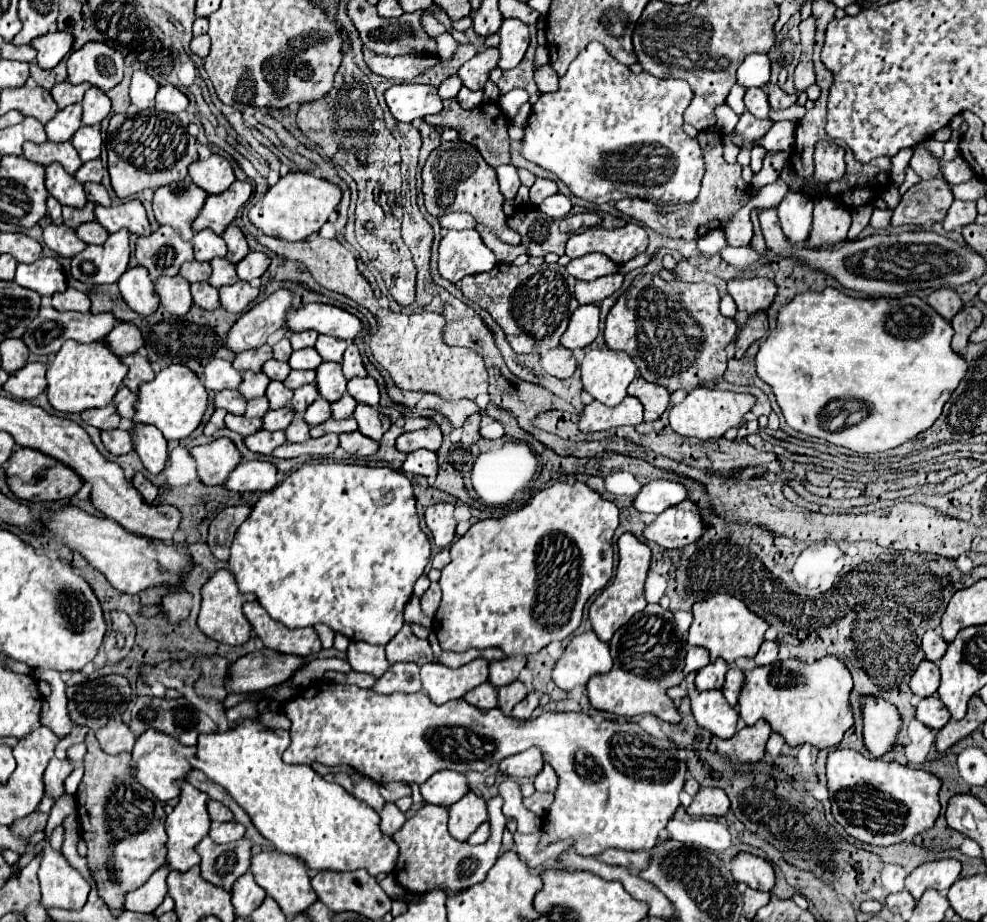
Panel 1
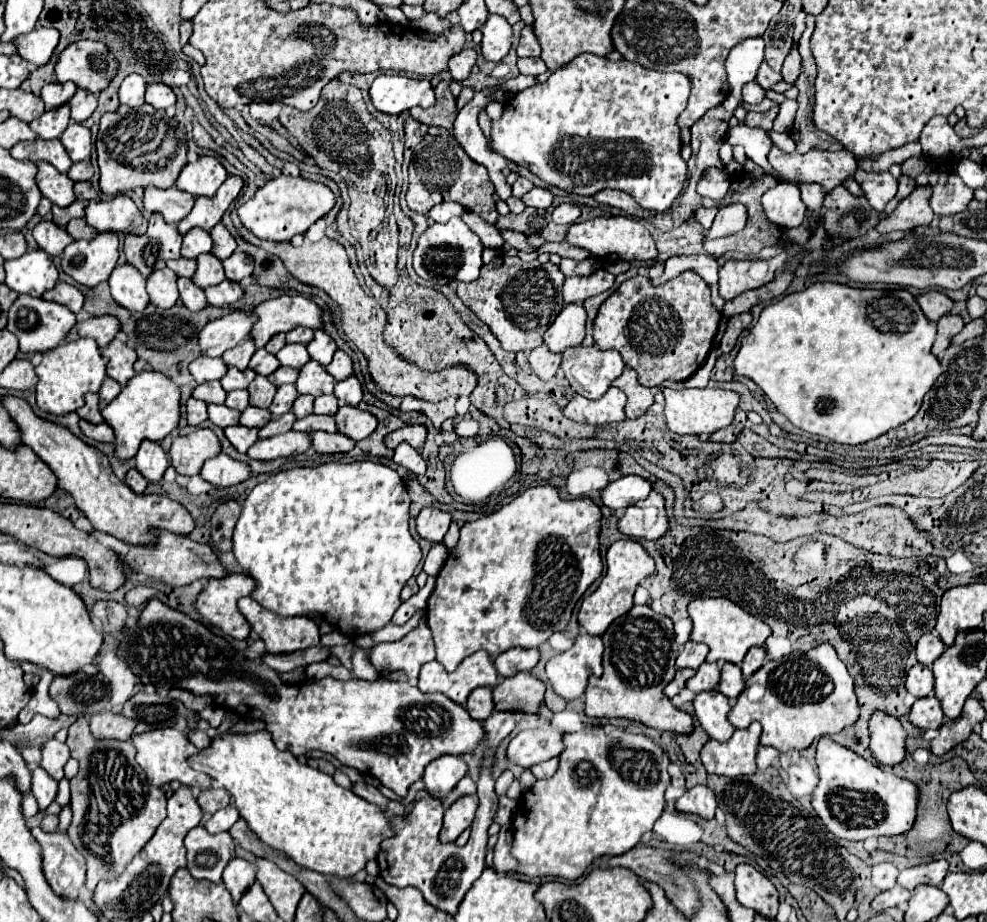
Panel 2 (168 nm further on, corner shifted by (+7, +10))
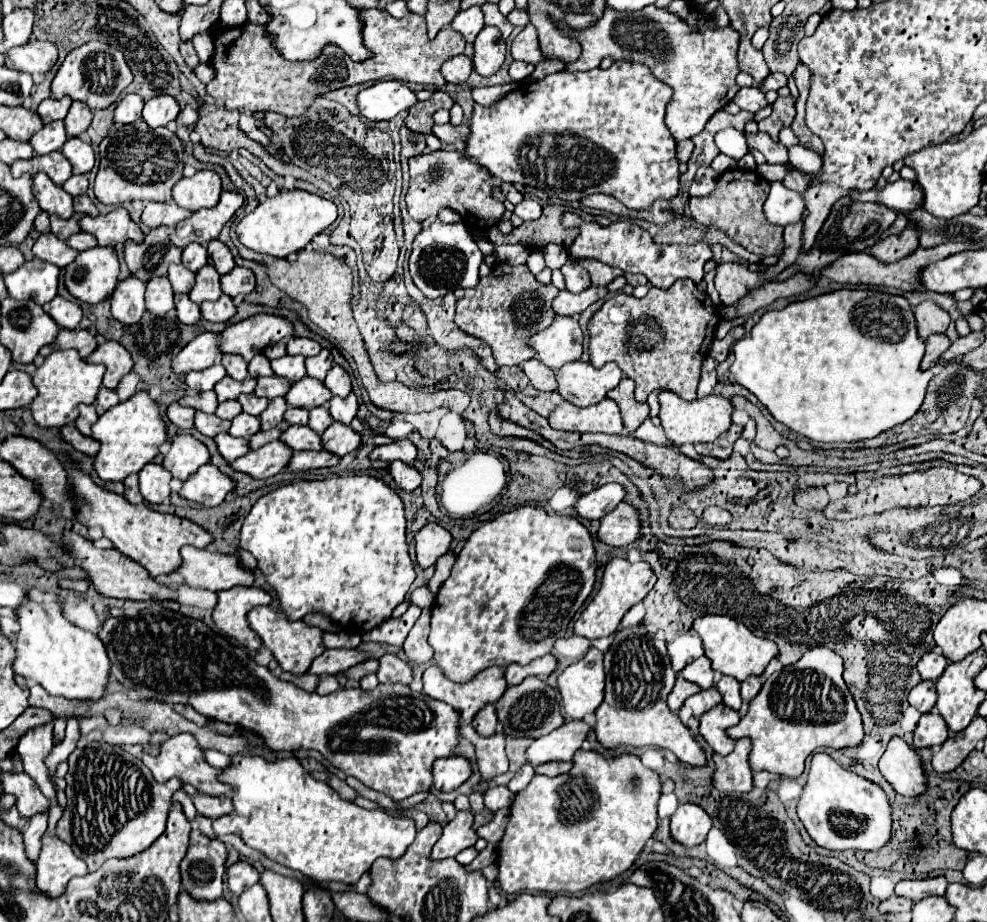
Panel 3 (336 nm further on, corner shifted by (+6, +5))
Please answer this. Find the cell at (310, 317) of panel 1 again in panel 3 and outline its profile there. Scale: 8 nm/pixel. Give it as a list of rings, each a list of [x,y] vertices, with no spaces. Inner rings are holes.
[[[256,314],[248,320],[228,326],[220,334],[218,348],[222,354],[238,354],[250,362],[258,352],[284,338],[294,336],[292,324],[274,314]]]

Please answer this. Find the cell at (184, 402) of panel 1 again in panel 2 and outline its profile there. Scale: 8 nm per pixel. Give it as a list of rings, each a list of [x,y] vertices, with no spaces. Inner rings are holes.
[[[141,371],[137,373],[125,389],[113,399],[103,411],[105,421],[115,431],[115,451],[119,459],[129,459],[137,453],[137,445],[143,439],[161,441],[169,435],[181,419],[181,391],[179,387],[159,371]]]

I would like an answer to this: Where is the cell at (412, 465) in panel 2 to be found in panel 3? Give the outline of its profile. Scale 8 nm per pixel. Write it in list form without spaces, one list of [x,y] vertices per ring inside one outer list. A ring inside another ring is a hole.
[[[392,462],[390,464],[390,474],[392,474],[396,486],[402,488],[404,492],[414,492],[420,486],[420,482],[422,482],[420,472],[416,468],[408,466],[408,464],[396,464],[396,462]]]

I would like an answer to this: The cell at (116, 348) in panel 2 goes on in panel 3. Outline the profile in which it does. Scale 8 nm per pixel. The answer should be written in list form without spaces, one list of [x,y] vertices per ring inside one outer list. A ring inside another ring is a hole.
[[[102,342],[86,360],[96,362],[96,364],[100,362],[106,366],[102,384],[108,390],[114,390],[118,382],[122,380],[122,376],[126,376],[132,370],[132,358],[126,352],[126,348],[122,348],[122,344],[118,342]]]

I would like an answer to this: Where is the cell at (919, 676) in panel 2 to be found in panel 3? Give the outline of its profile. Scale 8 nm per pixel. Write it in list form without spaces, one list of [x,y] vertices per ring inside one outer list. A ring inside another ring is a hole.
[[[920,682],[916,688],[912,688],[910,692],[908,692],[908,702],[910,702],[910,706],[914,706],[918,712],[922,712],[922,714],[926,714],[926,712],[932,712],[934,710],[934,706],[936,706],[936,700],[938,700],[938,696],[936,696],[936,686],[934,686],[934,682]]]

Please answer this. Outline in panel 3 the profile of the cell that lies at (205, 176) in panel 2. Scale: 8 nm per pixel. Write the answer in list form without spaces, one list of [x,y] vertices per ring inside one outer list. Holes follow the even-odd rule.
[[[200,170],[192,178],[182,178],[176,182],[172,188],[172,198],[180,208],[196,212],[200,208],[214,208],[220,192],[220,176],[212,170]]]

